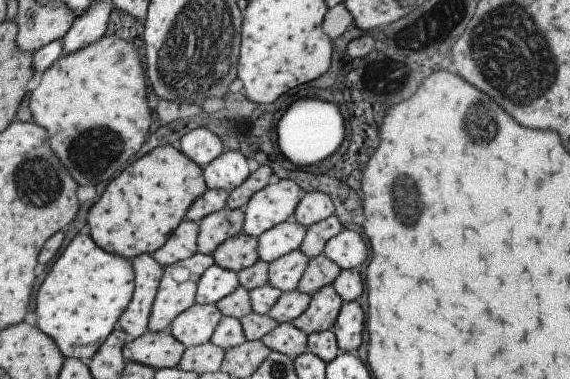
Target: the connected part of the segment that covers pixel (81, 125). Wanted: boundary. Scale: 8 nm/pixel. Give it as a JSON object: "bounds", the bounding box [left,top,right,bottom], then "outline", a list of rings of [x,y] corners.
{"bounds":[29,34,151,188],"outline":[[[107,34],[77,51],[61,54],[59,57],[56,57],[47,66],[47,69],[43,70],[41,79],[39,79],[39,85],[37,85],[33,91],[30,91],[29,109],[32,115],[32,121],[45,128],[45,131],[48,133],[48,142],[51,151],[59,157],[61,165],[67,169],[69,175],[73,175],[73,179],[76,181],[77,186],[93,184],[93,188],[96,188],[96,185],[101,183],[101,181],[107,181],[109,177],[113,177],[115,173],[119,173],[119,171],[123,169],[123,165],[127,163],[127,159],[129,159],[131,155],[135,155],[137,149],[143,145],[145,135],[147,135],[147,131],[149,131],[149,127],[151,127],[151,115],[149,115],[149,107],[147,107],[145,75],[144,70],[141,68],[141,63],[143,63],[143,56],[142,47],[139,42],[124,40],[117,37],[115,34]]]}

